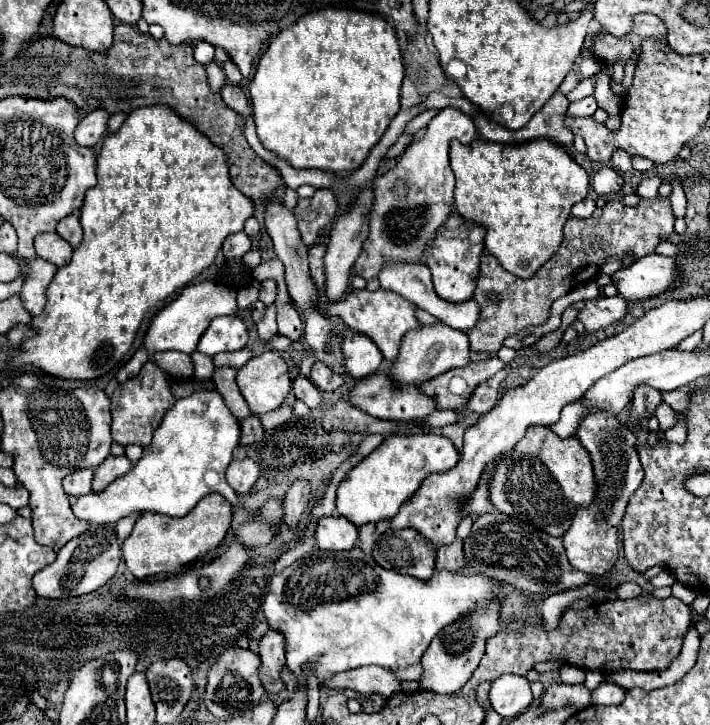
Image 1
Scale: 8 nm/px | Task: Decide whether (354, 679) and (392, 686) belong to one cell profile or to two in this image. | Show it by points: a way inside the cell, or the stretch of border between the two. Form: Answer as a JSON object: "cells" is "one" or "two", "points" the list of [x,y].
{"cells":"one","points":[[373,683]]}

